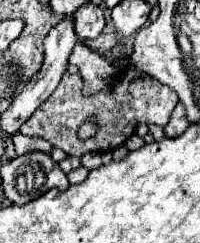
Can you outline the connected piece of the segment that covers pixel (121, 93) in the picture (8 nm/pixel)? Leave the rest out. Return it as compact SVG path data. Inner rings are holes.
M133 67L125 69L119 75L117 87L113 91L103 91L103 93L85 97L81 93L81 87L83 87L83 81L79 73L75 75L65 73L63 81L51 93L51 97L35 109L35 113L31 115L31 119L27 119L27 123L23 123L21 133L29 137L41 137L49 141L53 147L59 147L69 155L81 157L83 153L91 153L91 151L117 149L135 133L135 127L141 121L165 127L171 119L171 111L179 103L177 93L171 87L159 83L157 79L151 79L149 75L143 75L141 71ZM85 121L93 121L97 125L97 133L89 139L79 139L77 131L81 123Z

